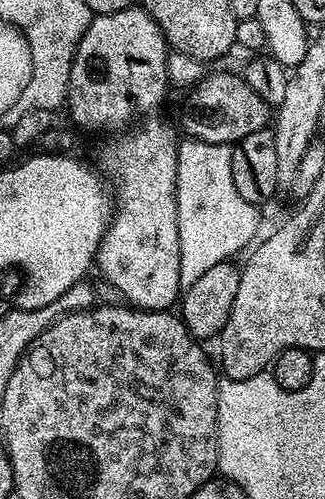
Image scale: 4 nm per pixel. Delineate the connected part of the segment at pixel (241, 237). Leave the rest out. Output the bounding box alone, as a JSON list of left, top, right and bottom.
[175,138,260,290]

